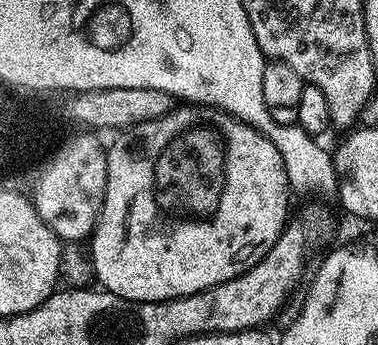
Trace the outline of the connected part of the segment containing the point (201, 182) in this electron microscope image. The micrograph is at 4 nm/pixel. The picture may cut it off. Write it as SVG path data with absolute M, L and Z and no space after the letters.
M190 104L187 106L177 107L171 113L160 118L159 120L150 120L143 122L137 126L132 126L128 130L117 133L116 138L112 142L112 147L107 147L106 153L108 156L108 175L106 176L106 188L104 189L104 203L100 205L100 215L96 217L96 229L90 235L90 253L92 256L92 267L96 269L96 282L107 293L117 294L120 298L125 298L131 302L165 302L171 298L185 298L194 292L202 292L214 288L223 282L234 280L238 275L245 274L247 270L254 264L258 264L262 260L262 256L266 256L266 252L270 252L270 248L274 248L274 244L278 240L278 236L289 225L288 219L288 194L290 195L290 187L288 185L288 177L286 176L286 164L282 164L282 155L278 153L278 148L274 148L274 144L270 144L270 140L266 140L266 136L262 136L253 126L248 126L245 122L240 122L233 118L230 114L225 114L223 110L214 110L199 104Z

